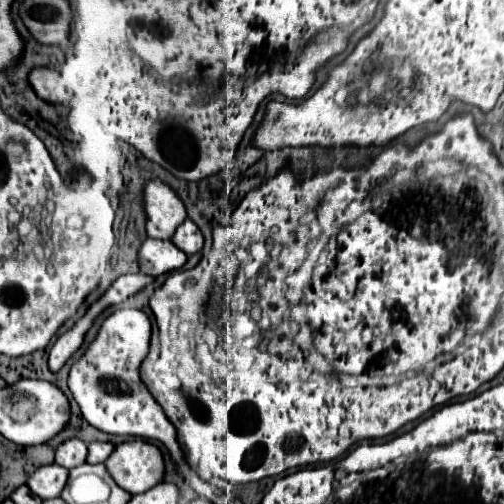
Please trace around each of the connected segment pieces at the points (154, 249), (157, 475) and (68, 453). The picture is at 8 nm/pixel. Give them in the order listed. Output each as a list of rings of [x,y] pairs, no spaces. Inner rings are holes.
[[[147,239],[139,249],[139,267],[141,273],[159,277],[169,271],[177,271],[187,263],[187,255],[177,249],[171,241]]]
[[[143,439],[117,445],[105,465],[115,483],[131,495],[145,493],[165,477],[165,461],[159,447]]]
[[[69,439],[57,447],[55,463],[67,469],[73,469],[87,461],[87,445],[81,439]]]

